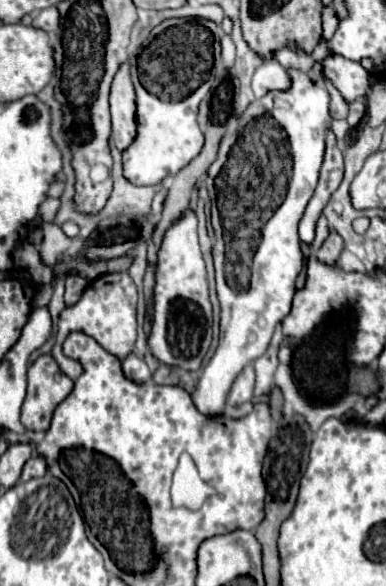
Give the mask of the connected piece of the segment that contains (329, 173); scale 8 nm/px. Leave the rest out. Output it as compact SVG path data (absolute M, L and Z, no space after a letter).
M329 131L327 133L327 149L325 149L325 161L321 167L321 175L319 175L319 185L305 209L305 215L299 223L299 237L305 243L311 243L313 231L317 227L317 219L321 215L321 211L325 209L325 205L329 203L331 195L337 191L337 187L341 185L343 179L343 153L337 147L335 135Z

